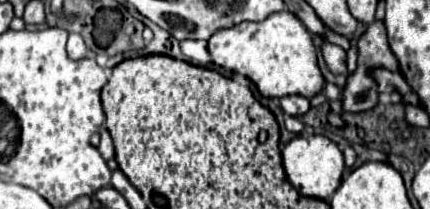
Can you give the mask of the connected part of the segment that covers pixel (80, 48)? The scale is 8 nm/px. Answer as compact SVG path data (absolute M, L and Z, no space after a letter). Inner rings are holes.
M70 34L66 50L68 50L68 56L70 56L72 60L84 58L84 56L86 56L86 44L84 44L82 36L80 36L80 34Z

